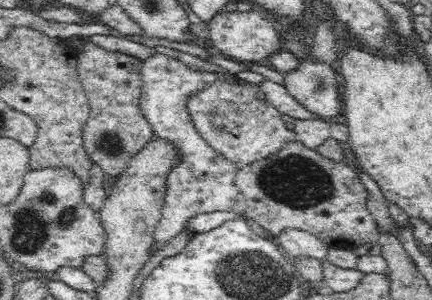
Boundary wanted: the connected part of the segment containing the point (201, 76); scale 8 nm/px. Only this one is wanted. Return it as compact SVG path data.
M159 52L142 61L140 73L142 84L140 109L144 117L151 123L155 135L173 143L183 155L177 162L177 166L169 172L166 180L164 204L160 211L160 218L155 224L153 242L149 246L149 256L153 256L157 250L161 250L167 244L167 240L181 234L185 230L187 220L197 214L221 211L244 215L245 198L240 194L233 179L240 166L228 161L207 145L207 142L194 130L193 121L190 120L189 113L185 109L187 94L207 86L207 82L219 79L219 81L233 83L240 80L234 75L191 70L180 60Z

